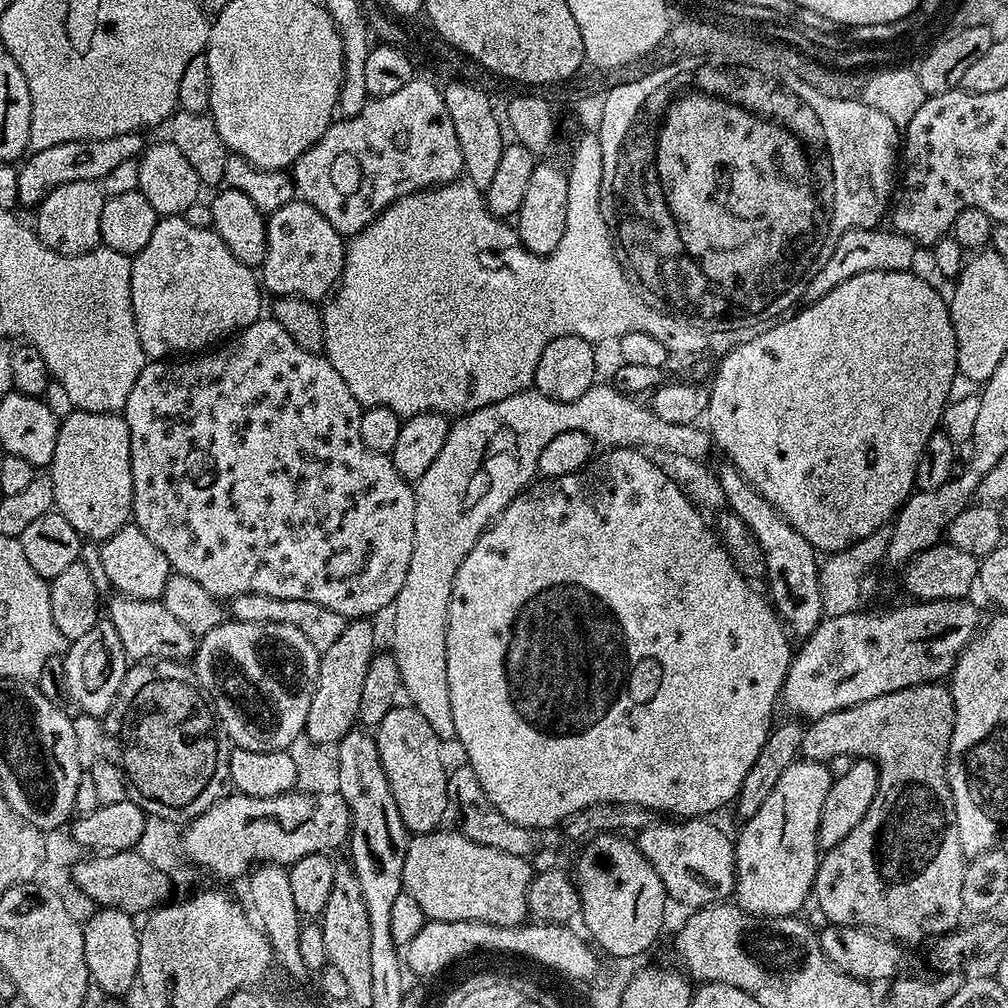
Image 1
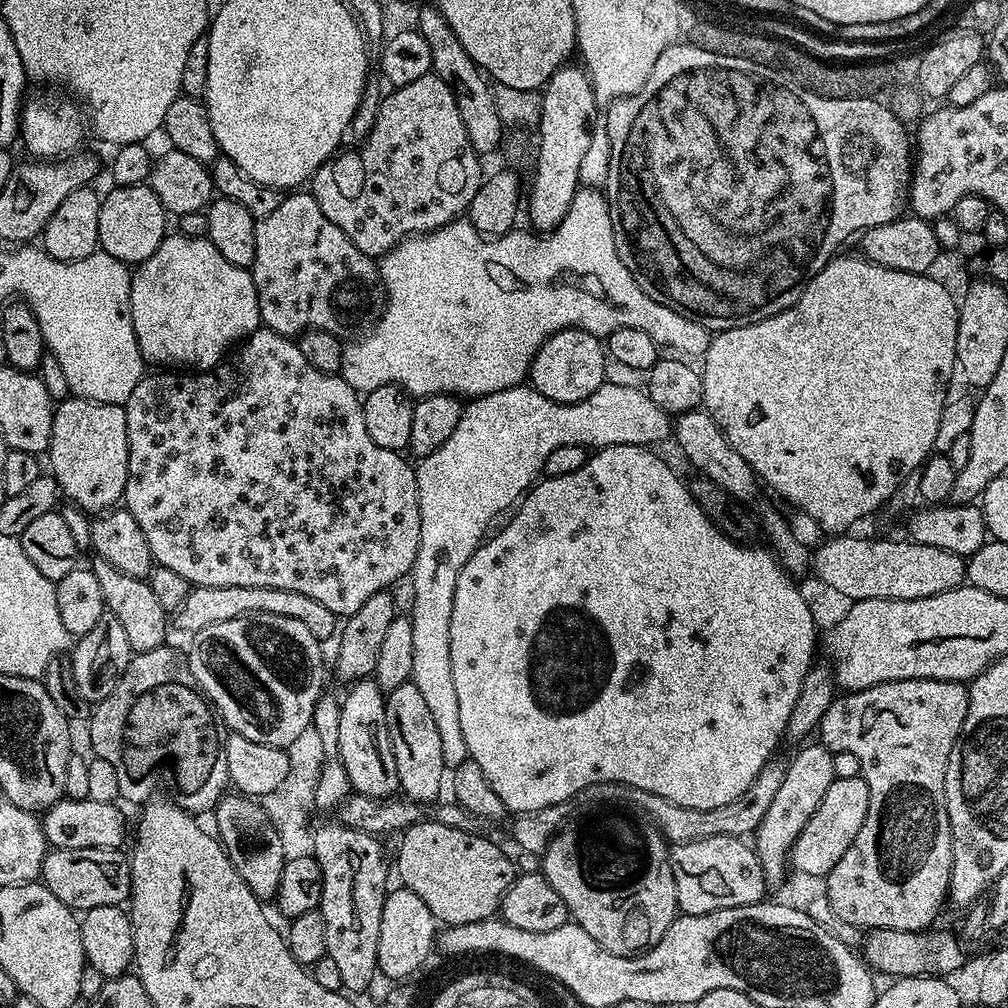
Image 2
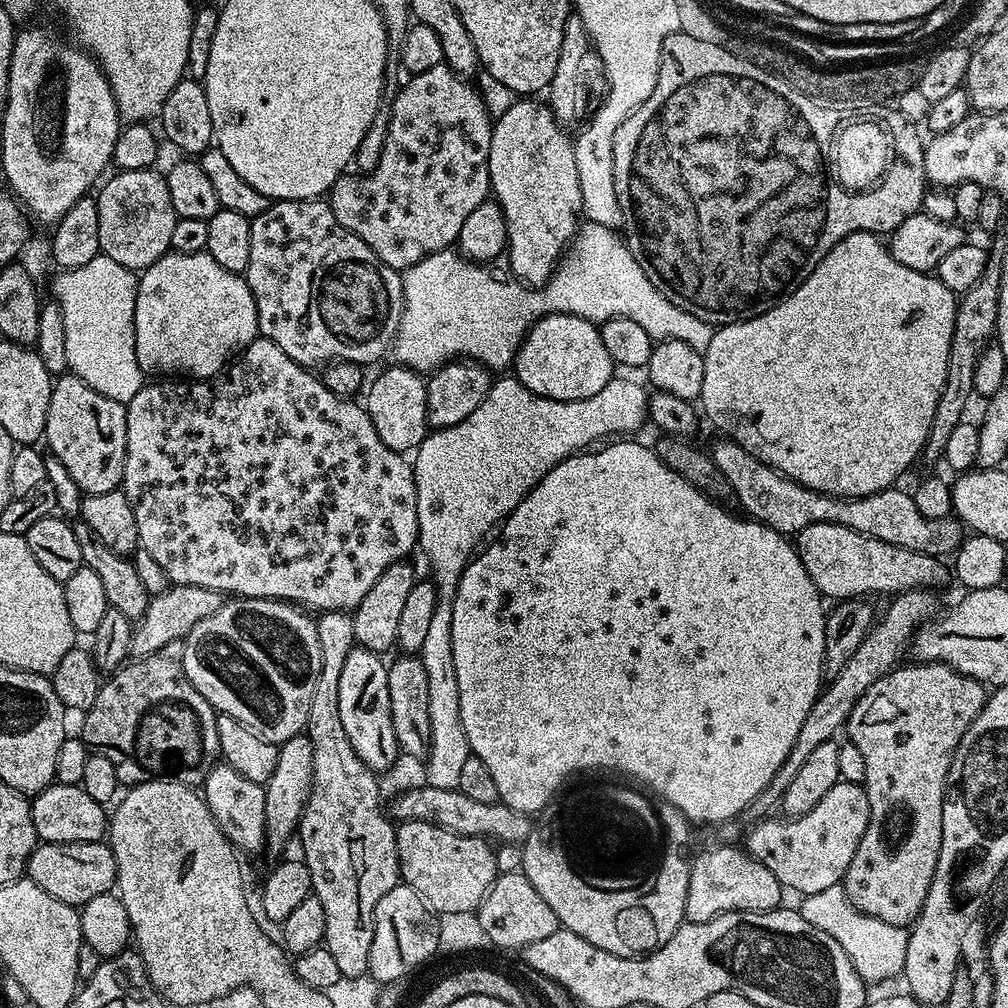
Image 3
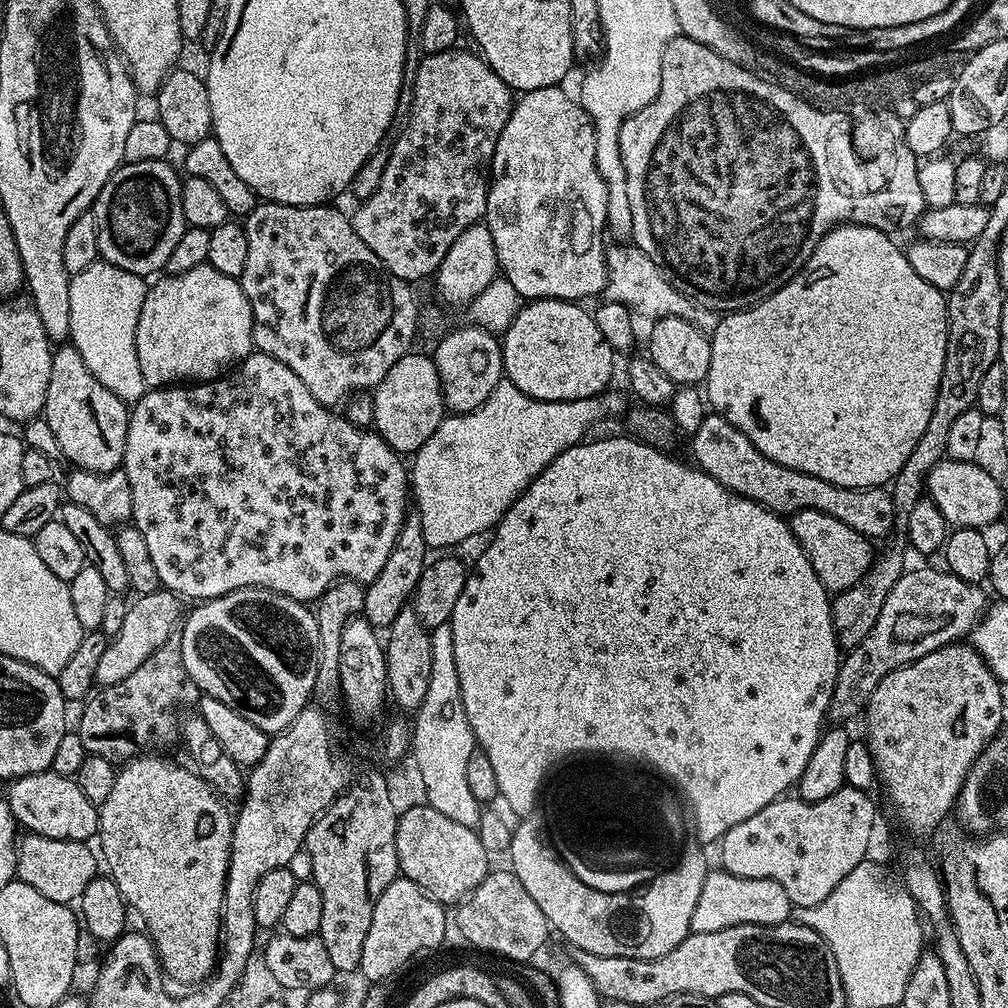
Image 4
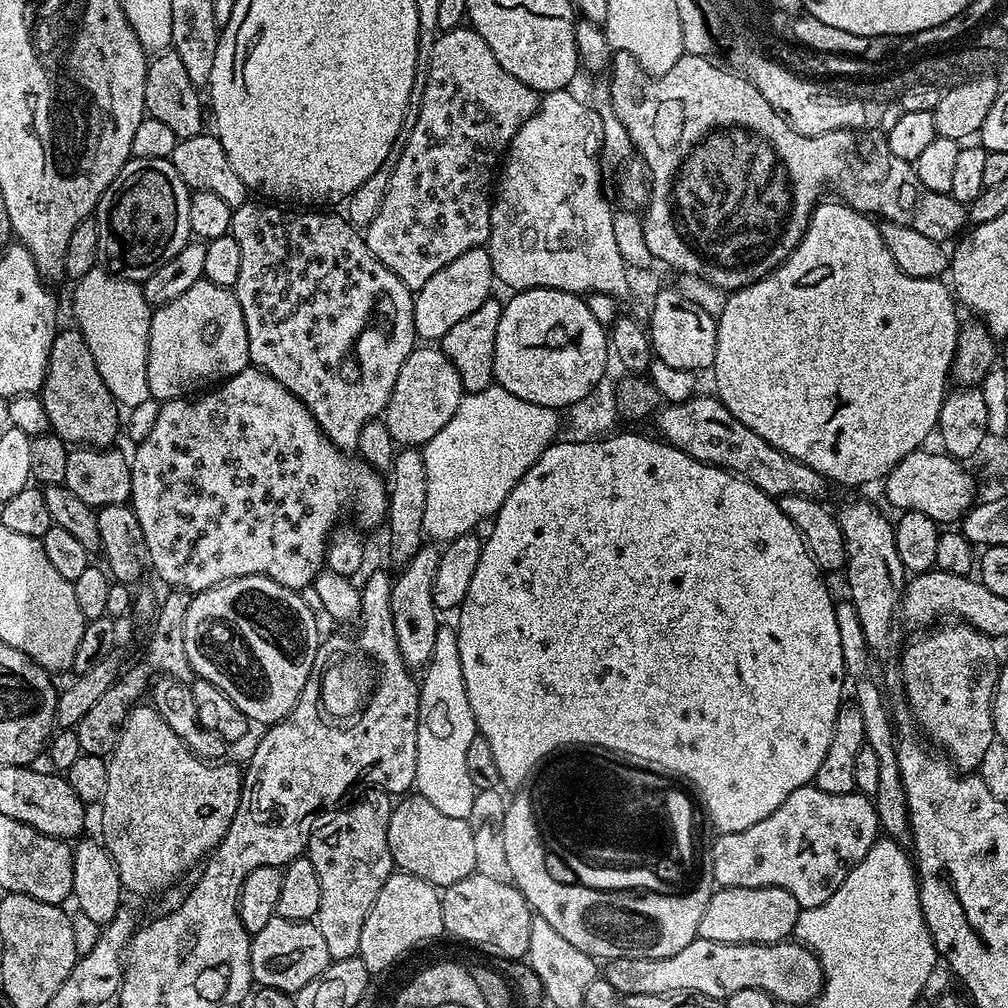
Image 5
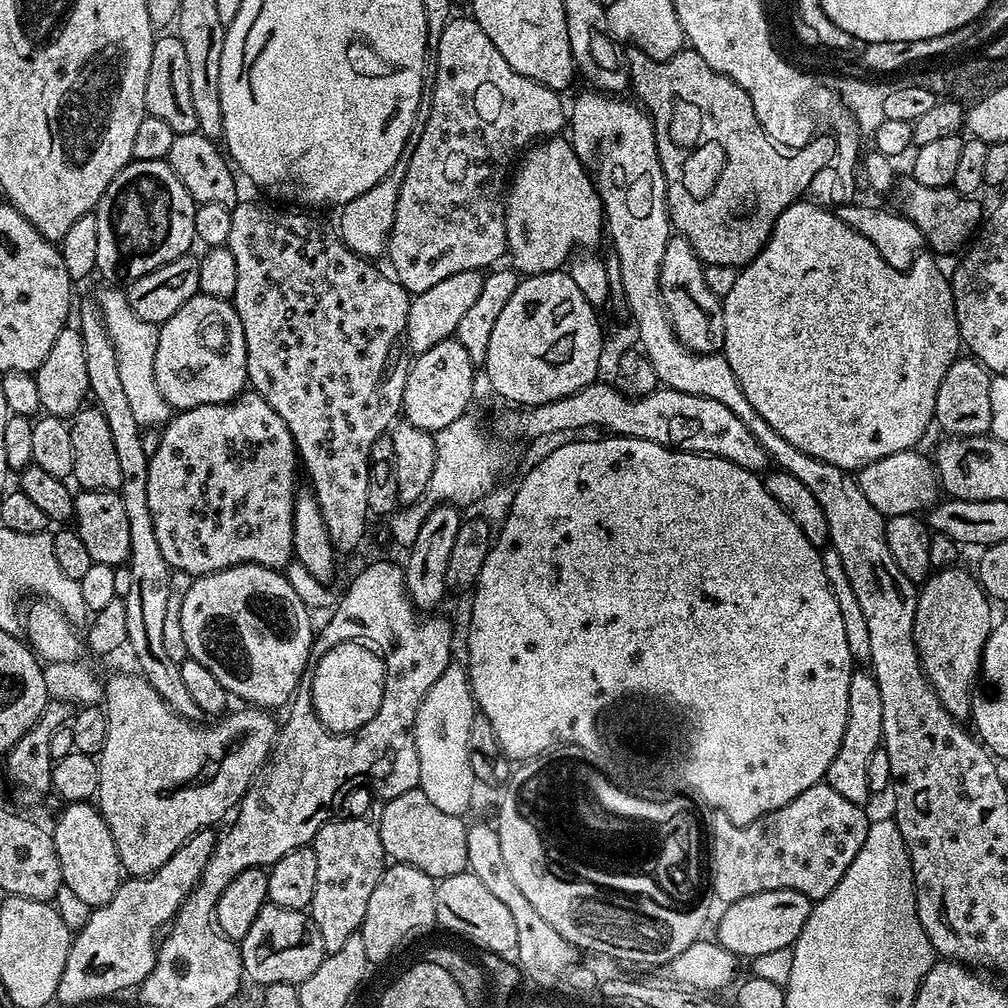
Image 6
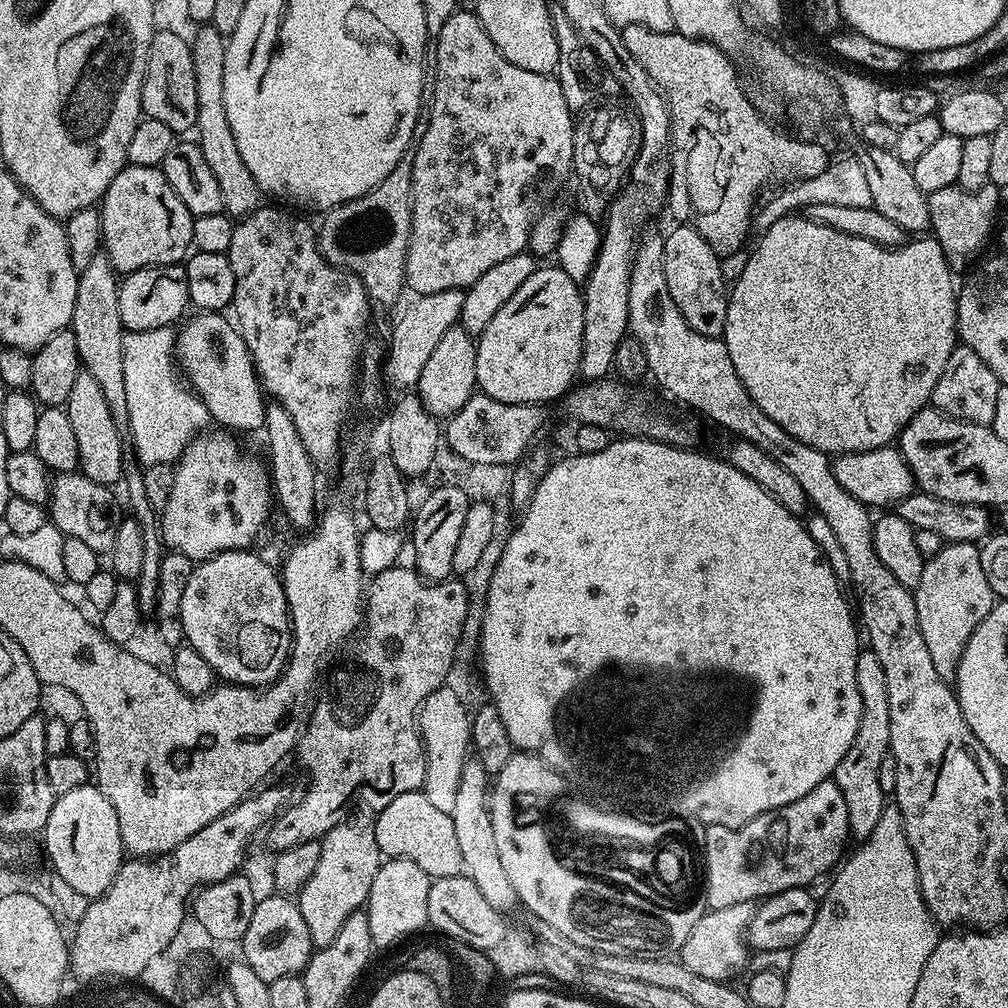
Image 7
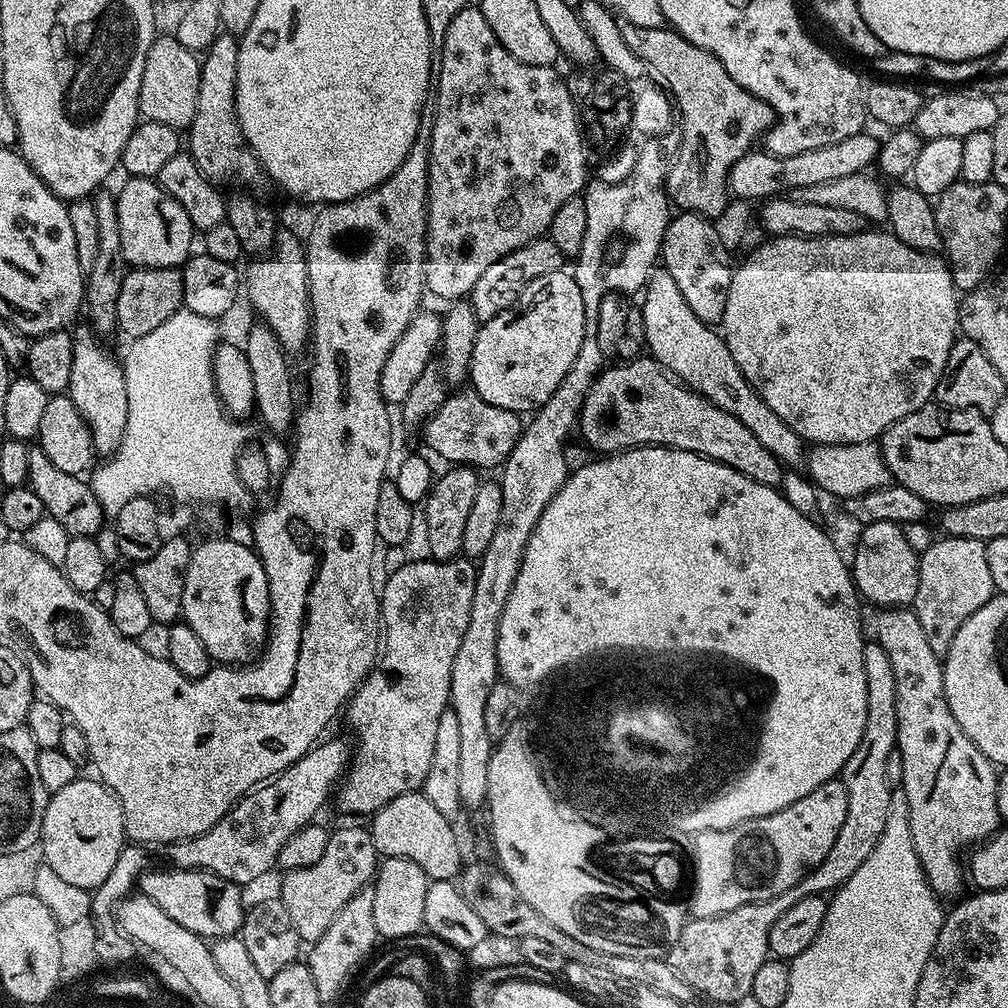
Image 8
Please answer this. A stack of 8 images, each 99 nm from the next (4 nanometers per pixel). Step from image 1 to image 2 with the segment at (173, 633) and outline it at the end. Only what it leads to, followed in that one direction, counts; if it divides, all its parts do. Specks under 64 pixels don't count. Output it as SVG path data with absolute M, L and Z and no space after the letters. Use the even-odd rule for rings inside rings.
M93 555L91 559L90 567L94 578L98 578L100 583L107 615L118 618L133 653L161 647L165 643L164 635L168 632L168 624L170 628L170 616L159 604L158 598L154 598L154 590L150 590L147 579L122 574L122 570L110 566L110 562L106 562L106 558L101 556Z

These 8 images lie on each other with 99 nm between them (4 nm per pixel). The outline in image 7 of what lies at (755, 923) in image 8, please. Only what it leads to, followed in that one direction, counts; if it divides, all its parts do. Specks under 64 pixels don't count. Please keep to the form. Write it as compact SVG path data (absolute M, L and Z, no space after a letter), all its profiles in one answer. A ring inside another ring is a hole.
M870 650L860 651L856 677L858 694L862 694L862 718L858 722L858 734L854 734L850 750L846 750L846 758L838 762L834 779L838 790L842 790L842 798L846 798L851 839L859 842L878 826L878 818L882 818L886 807L886 793L878 783L878 769L882 766L882 758L890 754L890 694L886 694L886 673L882 671L882 662L878 662L878 654ZM747 900L746 902L734 902L734 906L722 906L705 911L698 918L698 922L694 922L694 930L690 930L690 934L686 934L686 942L682 942L678 953L680 963L686 966L686 970L694 970L694 974L698 974L702 978L731 981L733 979L731 976L738 975L748 964L748 955L750 955L748 927L756 913L756 905L757 901Z

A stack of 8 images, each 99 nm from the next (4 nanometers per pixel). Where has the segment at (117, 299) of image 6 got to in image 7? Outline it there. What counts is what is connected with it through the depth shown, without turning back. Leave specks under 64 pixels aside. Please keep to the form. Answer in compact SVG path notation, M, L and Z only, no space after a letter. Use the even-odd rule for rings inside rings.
M166 327L124 333L122 366L126 373L127 429L132 432L132 444L136 447L136 456L141 460L141 465L171 465L179 460L194 437L203 433L210 424L208 407L200 401L200 397L185 383L178 371L177 333L172 331L171 327Z

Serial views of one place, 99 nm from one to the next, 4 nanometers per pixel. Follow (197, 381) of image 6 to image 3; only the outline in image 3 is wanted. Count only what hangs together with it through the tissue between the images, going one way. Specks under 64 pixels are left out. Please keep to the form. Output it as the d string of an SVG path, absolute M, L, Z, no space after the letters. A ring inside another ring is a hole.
M206 250L194 254L169 251L138 276L138 299L134 306L136 357L146 374L187 374L194 380L207 380L224 371L226 365L258 336L258 314L252 291L243 275L222 270Z

